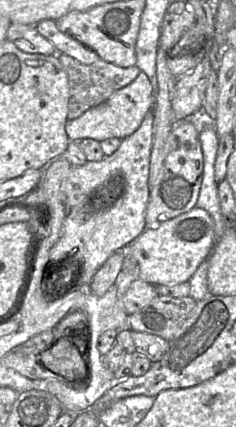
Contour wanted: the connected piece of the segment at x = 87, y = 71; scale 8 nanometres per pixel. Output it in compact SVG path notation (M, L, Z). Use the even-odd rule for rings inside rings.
M56 49L54 55L57 56L68 76L68 120L74 120L80 117L90 108L93 108L103 103L115 91L133 82L141 72L141 70L136 65L127 68L122 68L112 63L108 63L102 59L98 59L93 64L85 65L66 54L57 53Z

